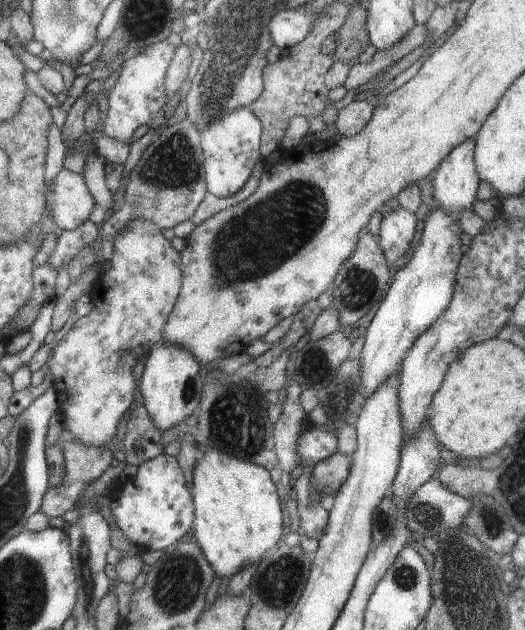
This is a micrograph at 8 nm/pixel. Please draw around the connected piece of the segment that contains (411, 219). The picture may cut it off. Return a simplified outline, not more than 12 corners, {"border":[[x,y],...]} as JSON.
{"border":[[399,206],[382,217],[379,245],[389,263],[410,249],[419,214]]}

